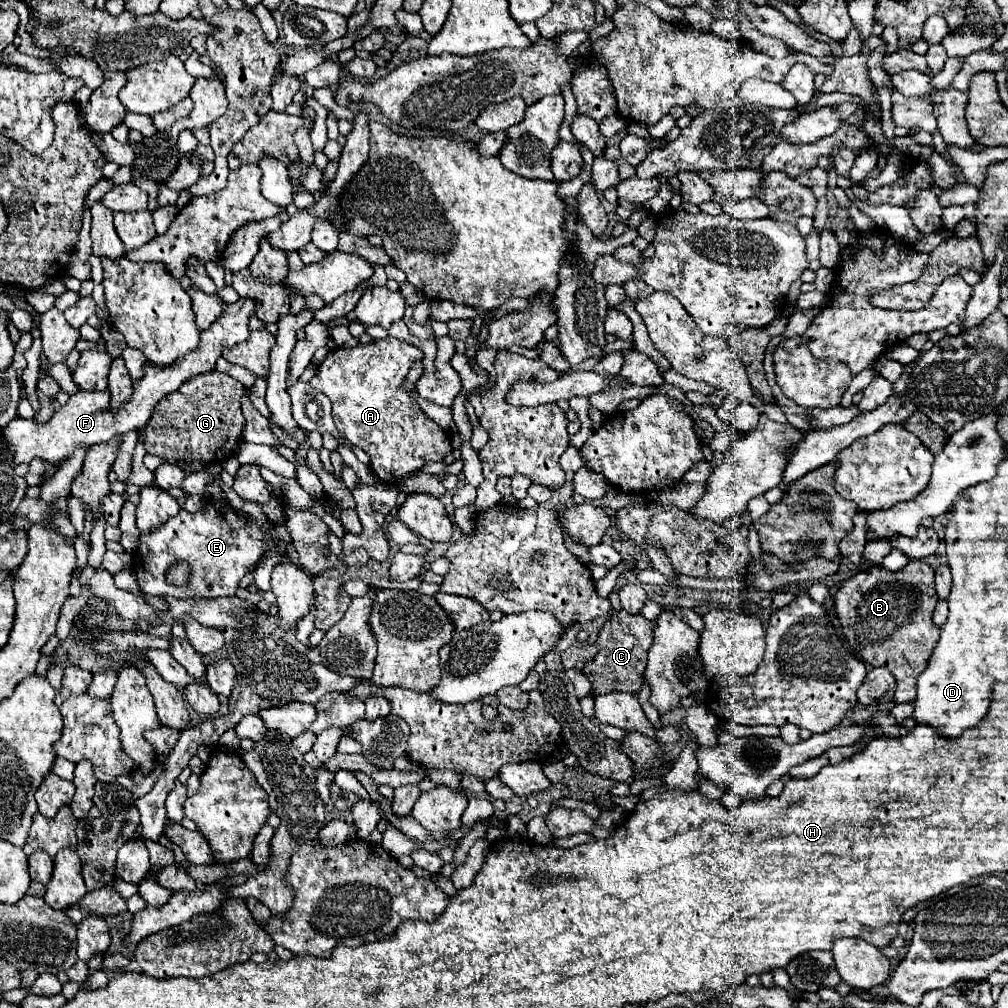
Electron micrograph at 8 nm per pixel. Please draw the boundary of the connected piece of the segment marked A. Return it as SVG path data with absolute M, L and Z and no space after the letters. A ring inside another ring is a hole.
M387 337L371 345L359 343L351 349L331 349L311 379L311 385L331 399L339 435L369 455L369 467L387 485L419 471L431 461L443 461L453 451L449 435L421 411L409 393L403 393L403 379L411 363L421 359L421 349Z

